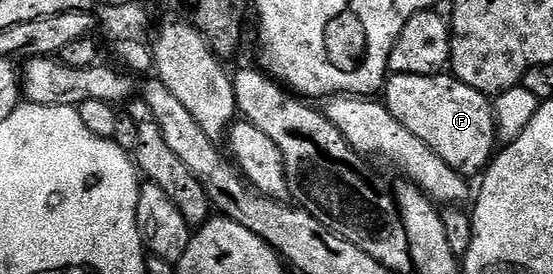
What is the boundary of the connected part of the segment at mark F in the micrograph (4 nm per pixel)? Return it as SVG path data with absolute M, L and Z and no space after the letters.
M452 74L391 75L384 85L384 103L386 109L392 114L392 118L396 118L396 122L400 122L400 126L408 126L408 130L412 130L412 134L416 134L416 138L420 138L420 142L424 142L424 146L432 149L440 159L448 166L452 166L452 170L456 170L461 176L473 178L476 175L475 177L477 177L495 155L496 125L491 97L460 82Z

